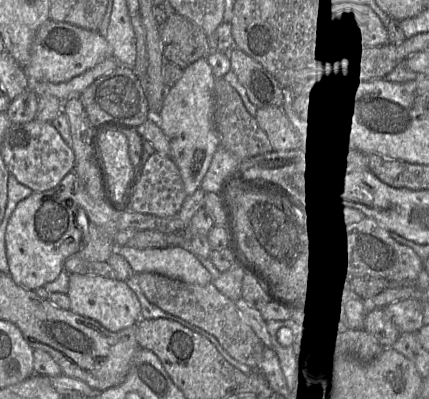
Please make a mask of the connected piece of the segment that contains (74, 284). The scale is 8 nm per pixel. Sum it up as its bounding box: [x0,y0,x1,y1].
[67,273,142,332]

